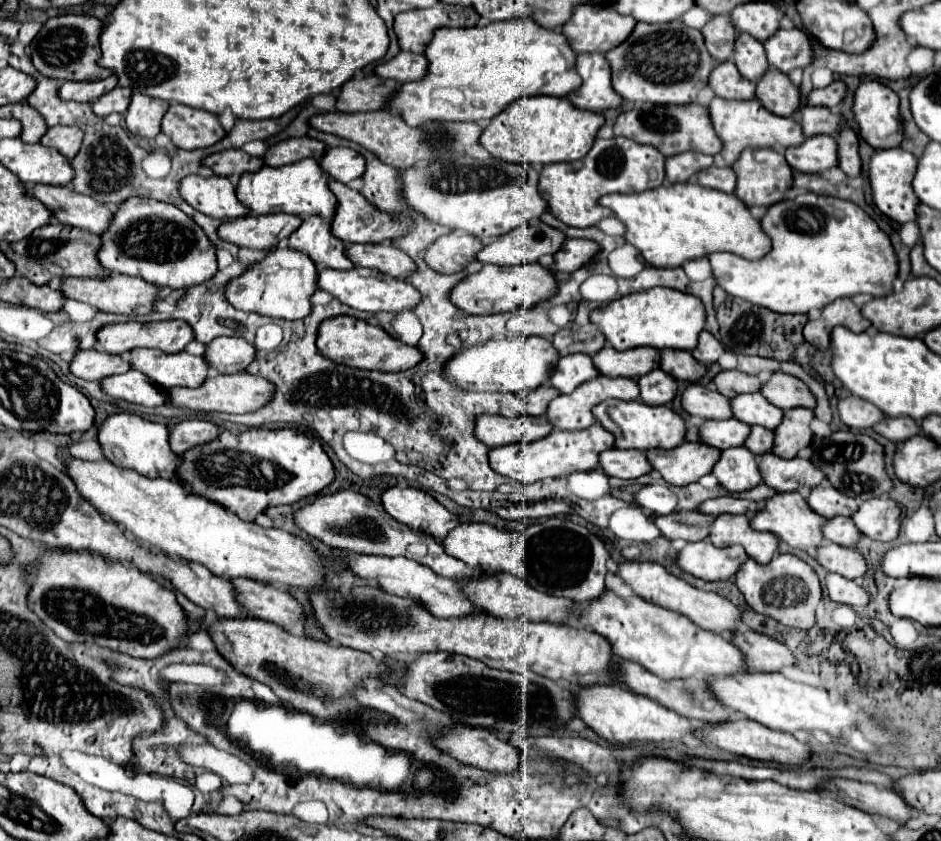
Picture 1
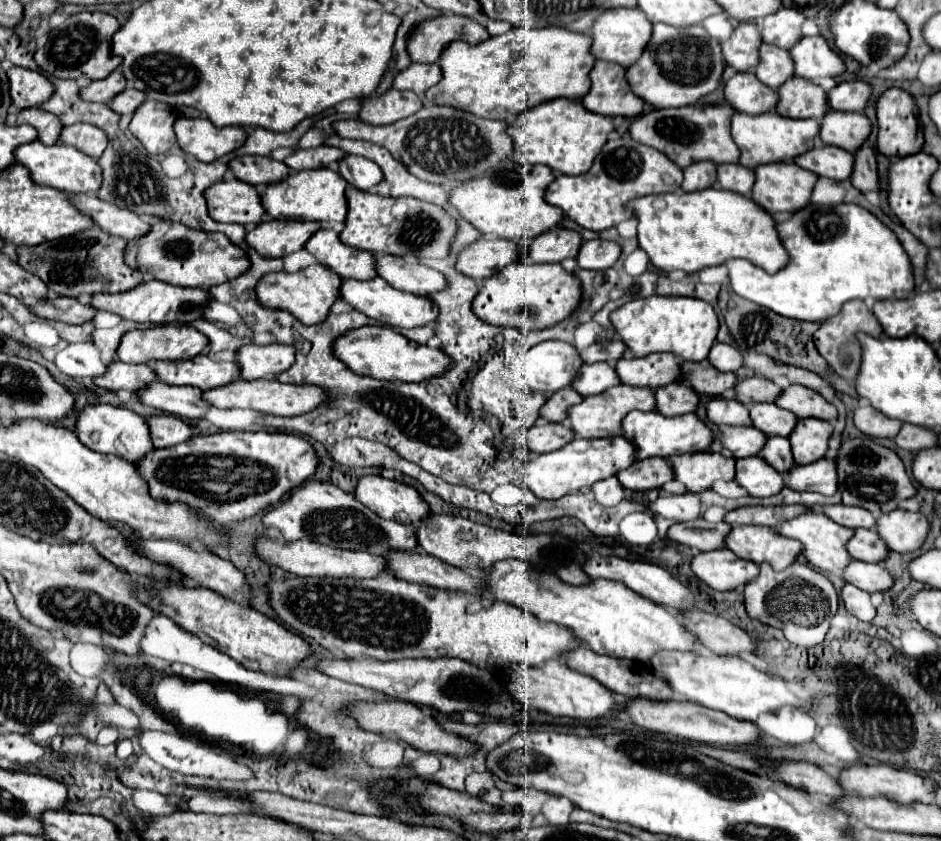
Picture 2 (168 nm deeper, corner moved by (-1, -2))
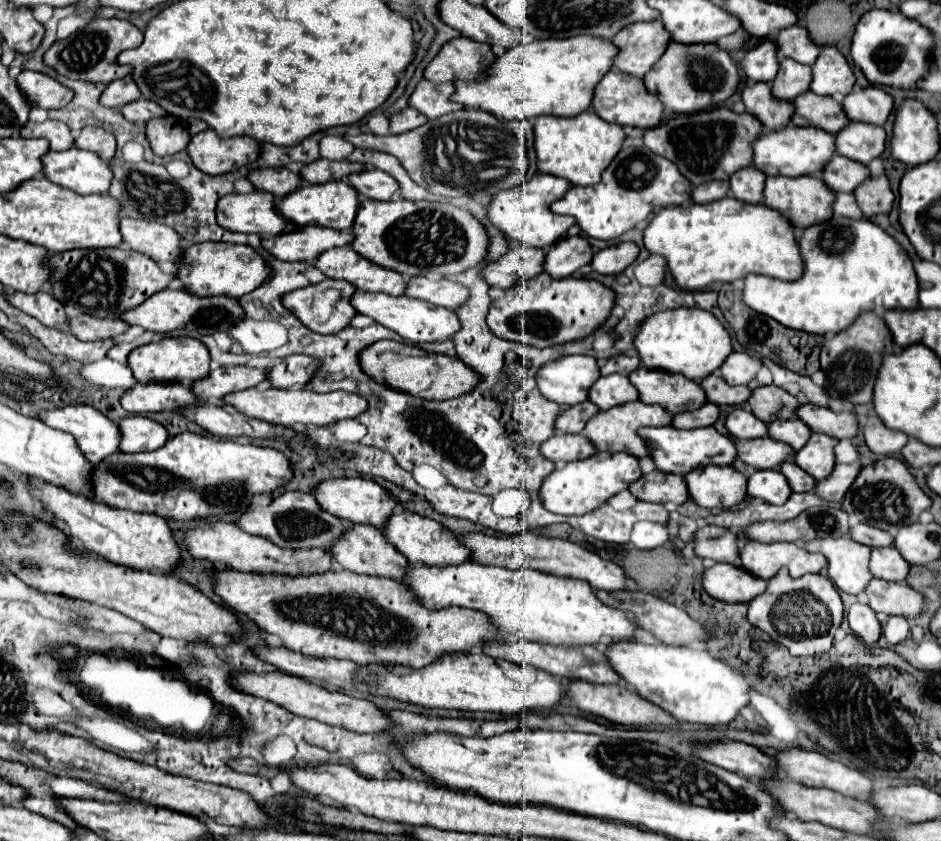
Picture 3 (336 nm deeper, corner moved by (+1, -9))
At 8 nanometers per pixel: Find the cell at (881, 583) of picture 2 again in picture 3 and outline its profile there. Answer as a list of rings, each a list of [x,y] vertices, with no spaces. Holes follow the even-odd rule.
[[[872,578],[864,594],[868,598],[868,606],[874,612],[914,618],[922,610],[922,594],[912,590],[908,584]]]

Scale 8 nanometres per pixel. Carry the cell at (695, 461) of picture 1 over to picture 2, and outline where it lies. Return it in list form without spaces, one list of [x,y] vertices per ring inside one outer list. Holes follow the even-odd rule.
[[[688,453],[672,457],[674,475],[692,493],[712,489],[714,481],[732,481],[736,475],[736,459],[722,453]]]

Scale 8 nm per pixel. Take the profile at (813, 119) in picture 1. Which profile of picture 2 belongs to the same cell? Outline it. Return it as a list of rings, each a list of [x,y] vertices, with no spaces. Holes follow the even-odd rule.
[[[830,111],[820,125],[822,143],[842,147],[850,153],[860,149],[860,145],[864,145],[872,133],[872,121],[864,113]]]

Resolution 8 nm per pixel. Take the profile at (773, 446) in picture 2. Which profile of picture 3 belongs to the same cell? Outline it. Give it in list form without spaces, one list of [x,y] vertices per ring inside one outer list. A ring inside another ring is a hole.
[[[790,460],[782,462],[782,464],[778,466],[778,470],[786,476],[790,488],[792,488],[794,492],[810,492],[810,490],[814,488],[814,484],[816,484],[816,480],[814,480],[810,474],[806,474],[802,468],[798,468],[798,466],[796,466],[794,462],[790,462]]]

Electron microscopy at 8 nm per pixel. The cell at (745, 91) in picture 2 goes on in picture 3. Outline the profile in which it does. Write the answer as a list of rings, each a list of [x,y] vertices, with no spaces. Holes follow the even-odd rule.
[[[756,82],[742,90],[742,102],[746,112],[752,112],[764,128],[778,130],[790,122],[790,102],[776,100],[770,92],[768,82]]]

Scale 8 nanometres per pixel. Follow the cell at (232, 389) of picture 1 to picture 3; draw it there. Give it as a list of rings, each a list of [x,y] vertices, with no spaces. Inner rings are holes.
[[[250,388],[250,390],[240,390],[240,392],[224,396],[222,404],[228,408],[234,408],[236,412],[240,412],[248,418],[258,418],[258,420],[264,420],[270,424],[282,424],[282,426],[292,426],[292,424],[328,426],[328,424],[334,424],[344,418],[354,418],[366,410],[366,400],[362,400],[358,394],[344,392],[344,390],[318,394],[318,392],[312,392],[306,388],[300,388],[300,390],[294,390],[294,388],[290,388],[290,390]]]

